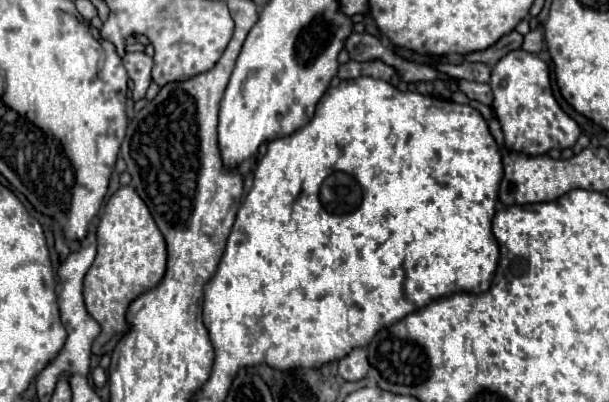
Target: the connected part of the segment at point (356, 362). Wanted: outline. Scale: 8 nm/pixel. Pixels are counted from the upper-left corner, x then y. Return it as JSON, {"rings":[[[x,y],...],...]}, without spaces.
{"rings":[[[353,348],[345,358],[339,360],[339,374],[345,378],[345,380],[361,380],[365,378],[369,370],[369,362],[367,362],[367,356],[365,356],[365,348]]]}

